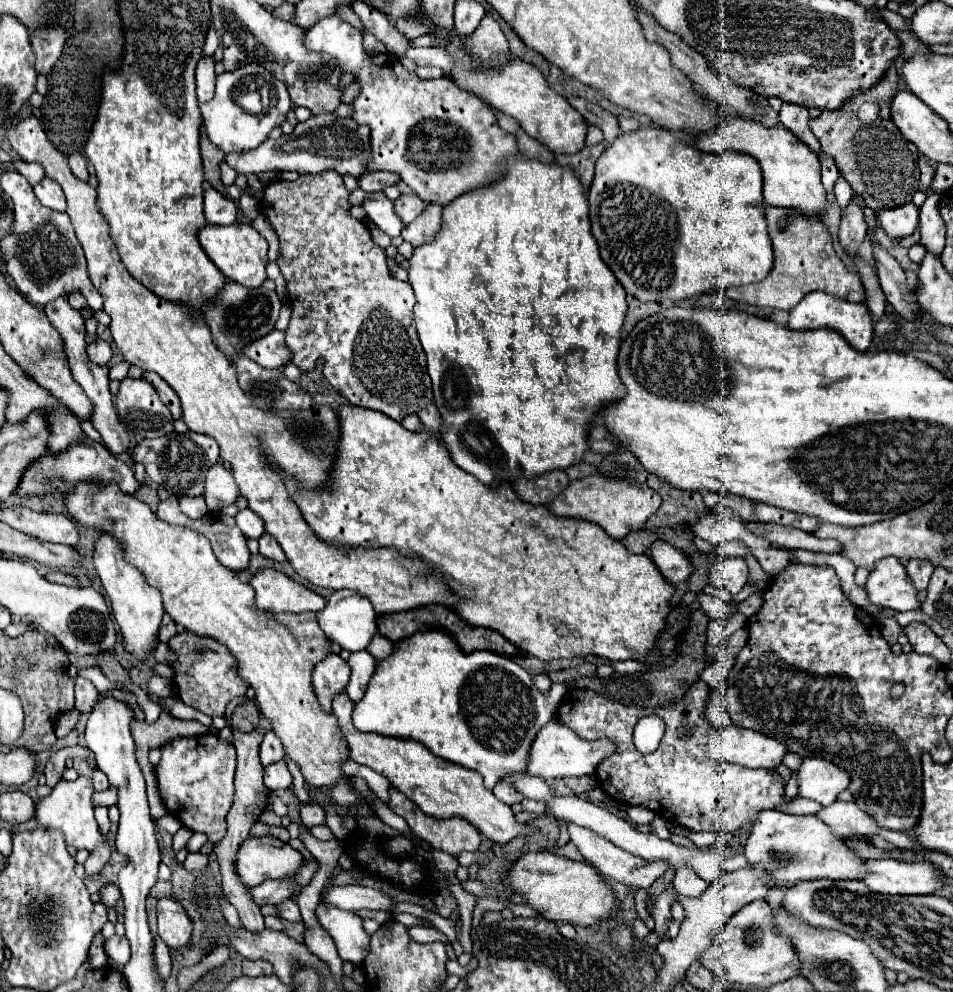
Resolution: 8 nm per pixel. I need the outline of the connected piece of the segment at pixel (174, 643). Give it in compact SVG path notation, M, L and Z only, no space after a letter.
M189 630L177 634L175 638L171 638L169 642L171 650L177 654L177 662L173 664L175 668L175 684L177 684L177 694L179 698L207 714L207 716L225 716L225 706L231 698L235 696L245 696L249 684L245 684L245 680L241 680L239 672L237 672L237 660L233 660L233 656L227 652L227 648L223 644L217 644L213 638L201 638Z

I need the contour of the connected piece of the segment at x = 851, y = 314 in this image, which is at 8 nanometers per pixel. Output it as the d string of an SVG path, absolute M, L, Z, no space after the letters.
M809 292L789 314L791 330L817 330L817 328L833 328L837 330L855 350L865 352L873 340L873 320L863 304L853 304L847 300L833 298L825 292Z

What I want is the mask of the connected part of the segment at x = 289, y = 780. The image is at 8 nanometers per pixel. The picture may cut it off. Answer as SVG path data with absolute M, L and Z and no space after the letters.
M279 760L277 764L269 764L265 768L265 774L263 774L263 782L269 790L289 790L291 784L293 784L293 776L285 764L285 760Z

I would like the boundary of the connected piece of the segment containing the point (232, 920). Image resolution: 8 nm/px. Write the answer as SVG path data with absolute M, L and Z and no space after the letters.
M223 900L221 907L223 915L228 923L234 927L242 928L242 923L235 907L233 907L227 900Z

